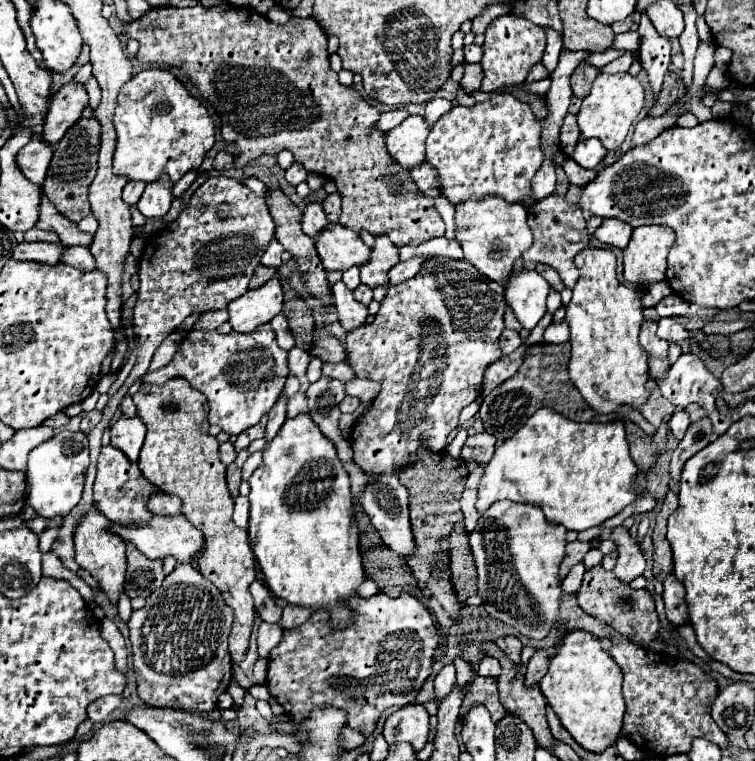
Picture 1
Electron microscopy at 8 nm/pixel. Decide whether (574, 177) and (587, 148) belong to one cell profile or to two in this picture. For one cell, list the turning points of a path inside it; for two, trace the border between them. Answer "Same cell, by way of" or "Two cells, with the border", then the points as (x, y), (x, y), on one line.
Two cells, with the border (572, 158), (573, 161), (576, 161), (581, 167), (583, 167), (583, 169), (598, 169)

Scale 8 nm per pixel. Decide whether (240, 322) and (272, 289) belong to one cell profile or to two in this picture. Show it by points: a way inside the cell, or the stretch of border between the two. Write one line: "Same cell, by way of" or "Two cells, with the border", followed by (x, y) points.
Same cell, by way of (255, 305)

